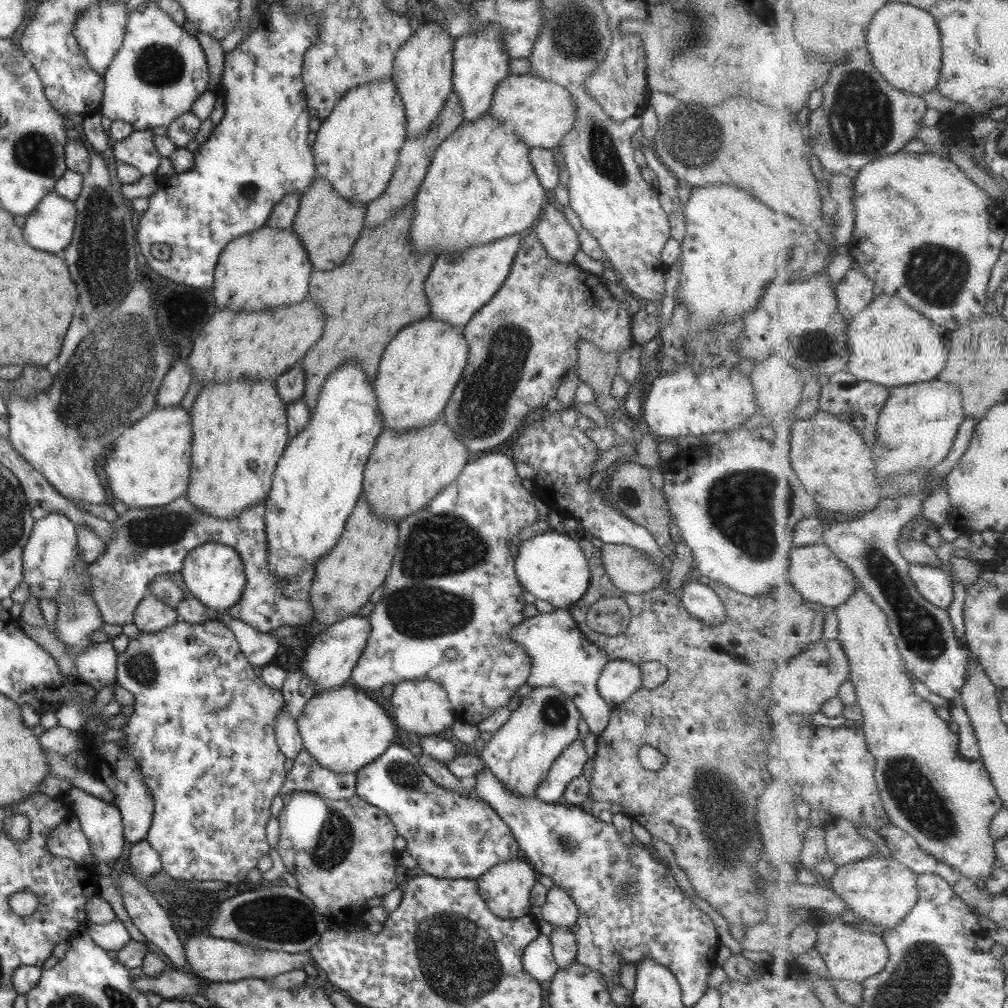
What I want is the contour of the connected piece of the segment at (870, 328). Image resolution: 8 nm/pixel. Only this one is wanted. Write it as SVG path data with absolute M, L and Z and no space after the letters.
M880 291L848 325L850 362L846 370L861 380L876 382L889 389L933 381L946 368L951 356L950 333L946 326L934 323L901 297Z

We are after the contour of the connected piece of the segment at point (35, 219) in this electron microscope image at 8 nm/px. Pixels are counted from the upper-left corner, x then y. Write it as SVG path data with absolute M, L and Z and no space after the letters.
M52 191L26 217L23 240L34 250L60 255L71 242L76 214L73 202Z

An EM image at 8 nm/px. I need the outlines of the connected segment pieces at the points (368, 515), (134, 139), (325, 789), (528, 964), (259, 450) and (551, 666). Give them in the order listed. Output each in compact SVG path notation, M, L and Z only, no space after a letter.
M363 497L357 499L337 544L314 565L308 595L312 620L322 629L353 616L361 606L370 602L369 596L388 575L399 536L397 523L374 518L370 508Z
M132 130L131 134L120 141L111 143L108 155L116 163L125 163L136 168L143 176L155 172L159 164L159 153L153 147L153 134L147 131Z
M307 749L293 760L293 767L285 781L282 782L278 793L287 797L294 792L310 792L317 796L341 800L355 795L355 773L333 773L323 768L309 756Z
M539 933L521 953L521 966L537 983L551 980L558 966L552 957L550 940Z
M230 380L201 387L188 412L191 427L190 469L185 499L199 512L213 518L230 518L248 506L265 500L270 490L272 474L289 438L287 436L285 404L278 397L274 380Z
M567 608L525 617L519 625L508 630L508 640L518 644L530 658L530 671L524 682L527 686L557 687L561 694L565 694L575 704L577 712L593 735L603 732L612 708L599 697L596 680L608 658L582 635Z

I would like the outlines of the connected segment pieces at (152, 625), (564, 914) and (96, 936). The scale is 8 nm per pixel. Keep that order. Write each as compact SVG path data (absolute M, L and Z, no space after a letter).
M146 592L134 610L132 623L141 633L154 633L163 630L176 620L178 618L173 608Z
M551 886L545 897L545 902L540 906L541 918L545 922L549 922L552 927L561 927L569 929L575 922L578 915L576 904L572 901L572 898L563 890L560 886Z
M117 917L102 924L88 924L85 933L97 946L111 954L131 940L125 926Z

